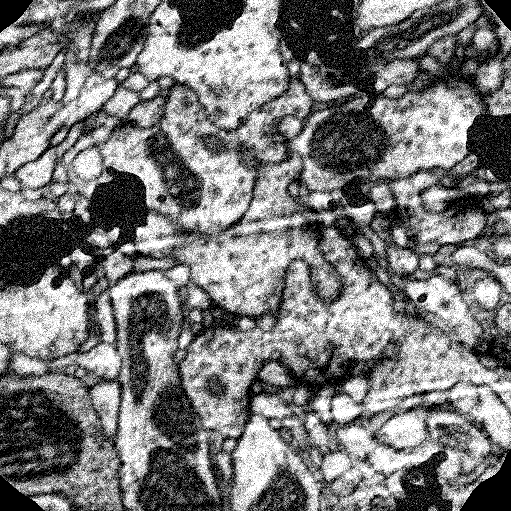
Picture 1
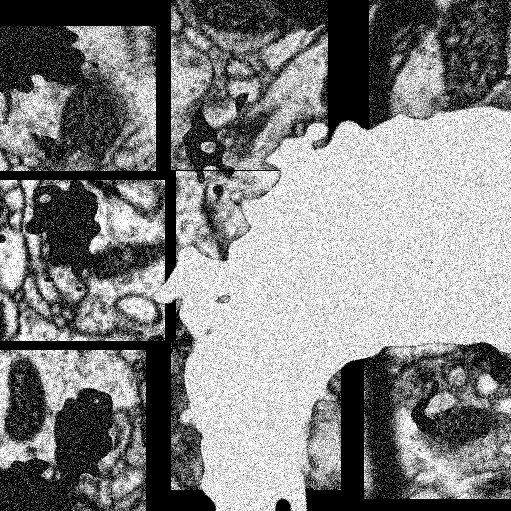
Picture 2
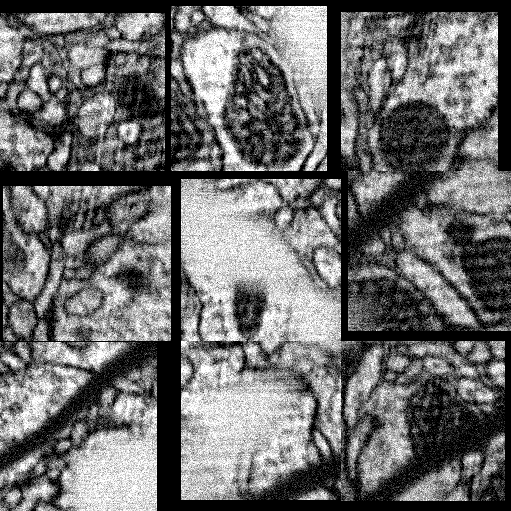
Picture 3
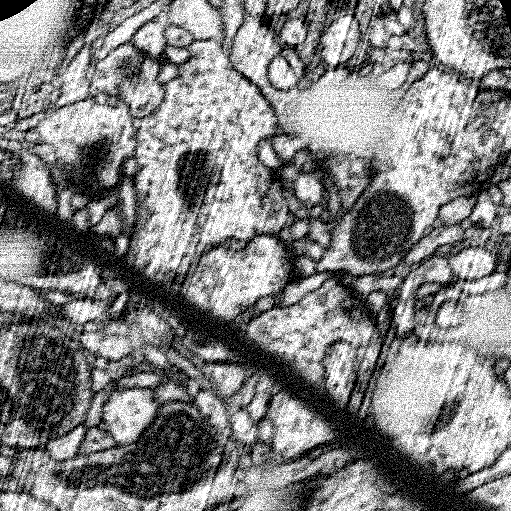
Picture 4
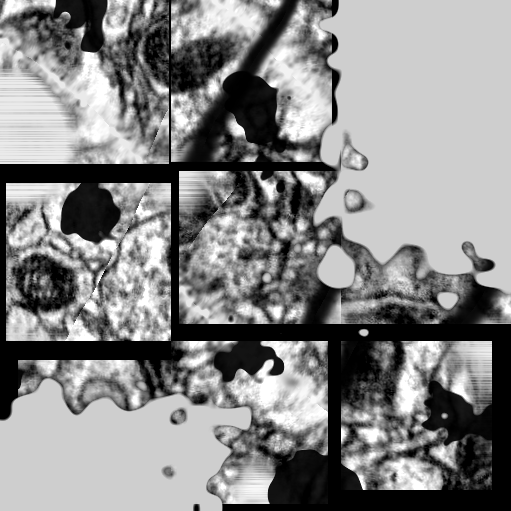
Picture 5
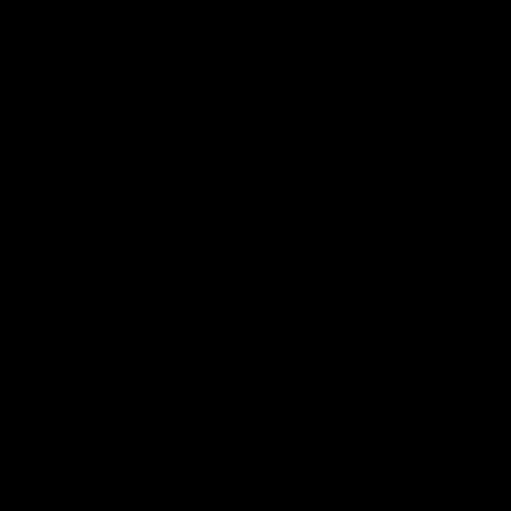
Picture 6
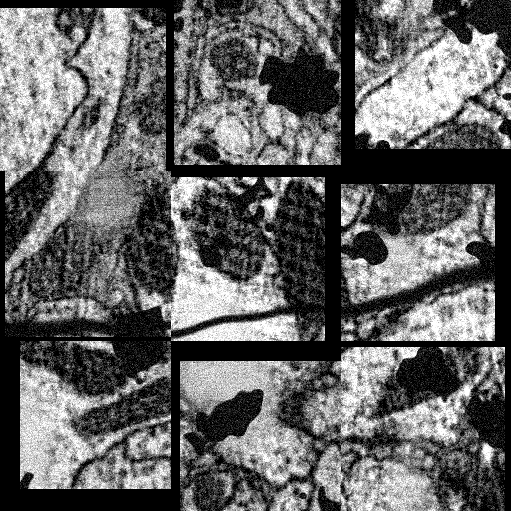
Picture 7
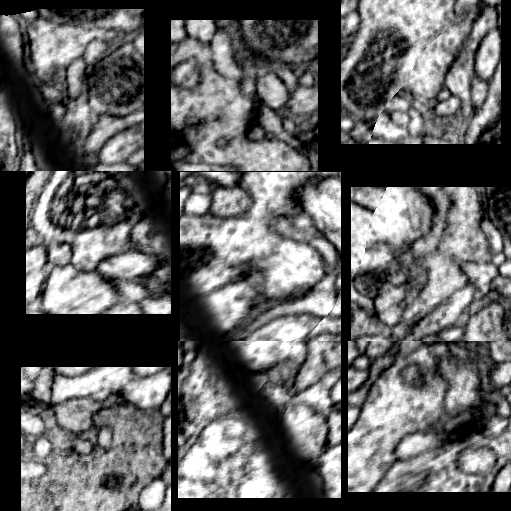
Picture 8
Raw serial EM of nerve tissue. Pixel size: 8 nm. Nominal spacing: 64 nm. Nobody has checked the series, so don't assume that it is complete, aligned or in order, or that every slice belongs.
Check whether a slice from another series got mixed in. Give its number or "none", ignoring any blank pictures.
7

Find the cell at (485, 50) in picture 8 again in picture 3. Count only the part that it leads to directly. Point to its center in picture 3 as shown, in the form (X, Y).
(363, 380)

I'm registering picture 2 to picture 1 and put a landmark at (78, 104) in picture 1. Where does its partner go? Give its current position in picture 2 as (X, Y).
(10, 243)

